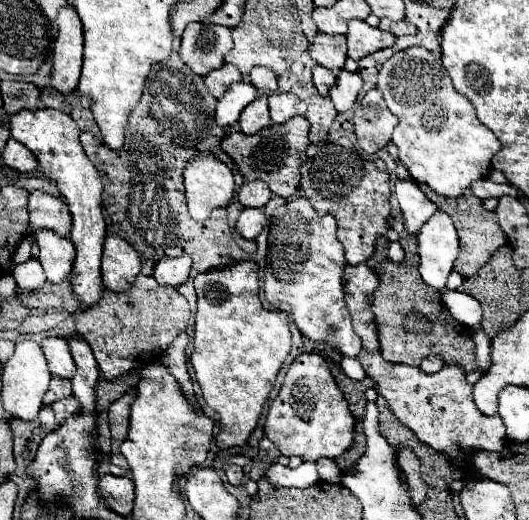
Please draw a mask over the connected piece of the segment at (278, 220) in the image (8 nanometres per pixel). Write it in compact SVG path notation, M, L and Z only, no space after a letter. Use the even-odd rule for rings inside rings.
M294 198L274 210L268 232L268 266L264 296L270 304L288 304L300 334L312 342L332 346L344 356L356 358L362 340L354 334L350 310L344 302L342 274L346 268L344 246L336 238L336 220L318 216L308 198Z

